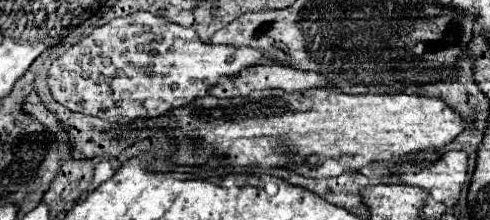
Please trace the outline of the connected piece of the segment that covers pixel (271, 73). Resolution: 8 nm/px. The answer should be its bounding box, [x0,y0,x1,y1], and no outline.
[210,64,326,98]

